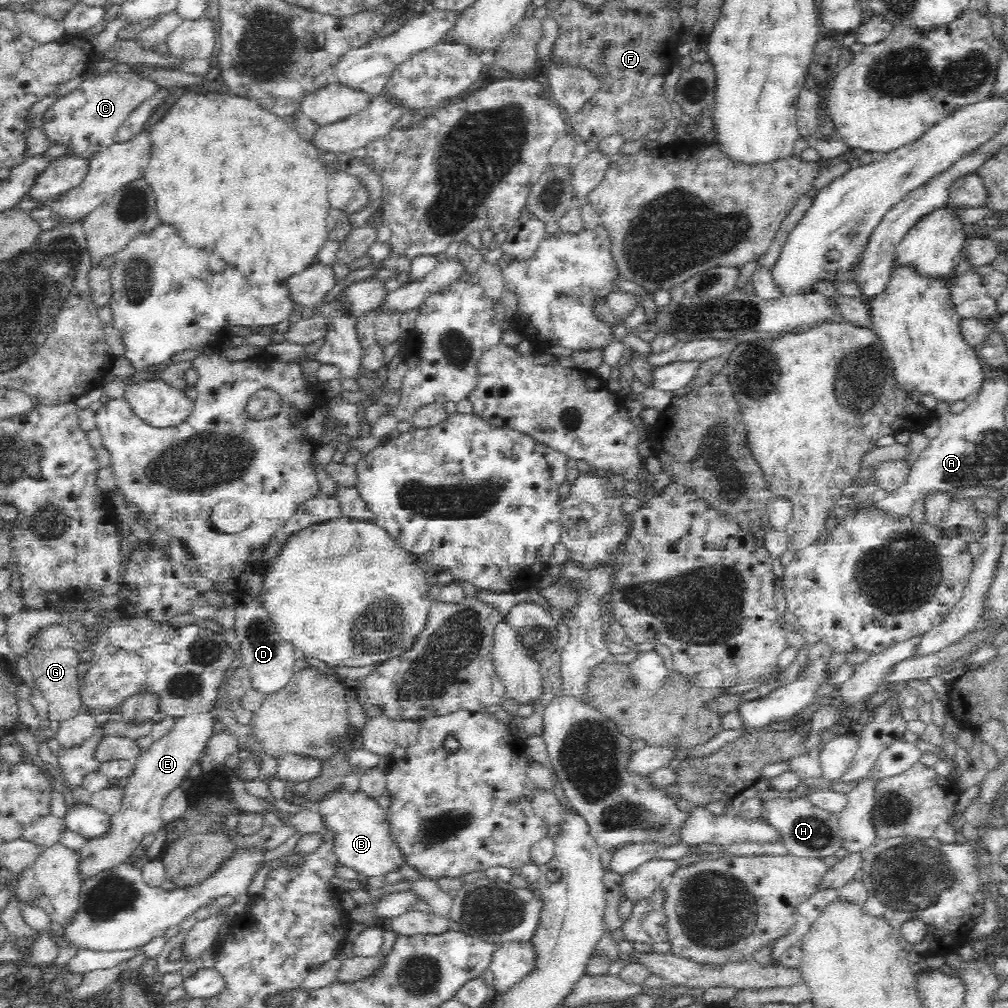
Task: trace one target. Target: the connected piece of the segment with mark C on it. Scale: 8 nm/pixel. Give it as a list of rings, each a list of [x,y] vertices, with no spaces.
[[[138,63],[116,64],[103,75],[95,74],[85,78],[81,85],[62,98],[58,98],[43,113],[42,131],[50,142],[63,144],[69,148],[69,153],[86,157],[91,156],[101,148],[114,143],[118,127],[128,118],[128,115],[160,88],[150,77],[144,77]]]

